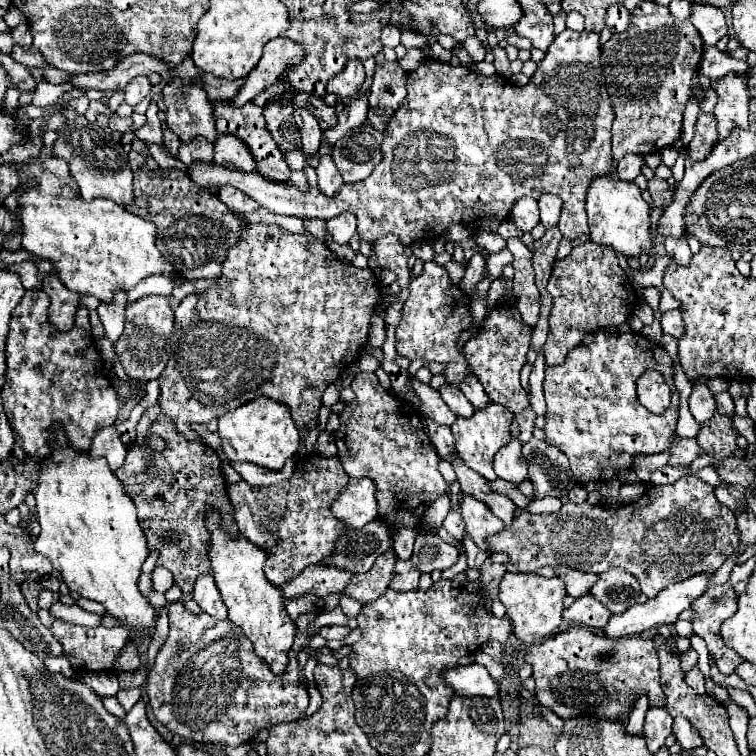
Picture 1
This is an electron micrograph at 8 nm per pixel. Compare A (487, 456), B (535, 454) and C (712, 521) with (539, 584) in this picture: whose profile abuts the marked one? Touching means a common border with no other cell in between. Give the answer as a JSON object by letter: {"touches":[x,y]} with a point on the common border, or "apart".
{"A":"apart","B":"apart","C":{"touches":[526,572]}}

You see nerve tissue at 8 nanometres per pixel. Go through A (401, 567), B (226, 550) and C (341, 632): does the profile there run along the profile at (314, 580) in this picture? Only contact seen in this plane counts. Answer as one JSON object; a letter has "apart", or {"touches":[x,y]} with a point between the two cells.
{"A":"apart","B":{"touches":[283,594]},"C":"apart"}

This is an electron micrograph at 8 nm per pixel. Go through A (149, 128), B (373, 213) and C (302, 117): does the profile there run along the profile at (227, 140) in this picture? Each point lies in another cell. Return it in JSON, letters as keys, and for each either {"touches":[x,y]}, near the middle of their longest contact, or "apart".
{"A":"apart","B":{"touches":[232,169]},"C":"apart"}

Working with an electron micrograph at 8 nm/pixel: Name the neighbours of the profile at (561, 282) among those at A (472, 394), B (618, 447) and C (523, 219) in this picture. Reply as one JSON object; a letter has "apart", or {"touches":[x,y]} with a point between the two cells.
{"A":"apart","B":{"touches":[565,357]},"C":"apart"}

